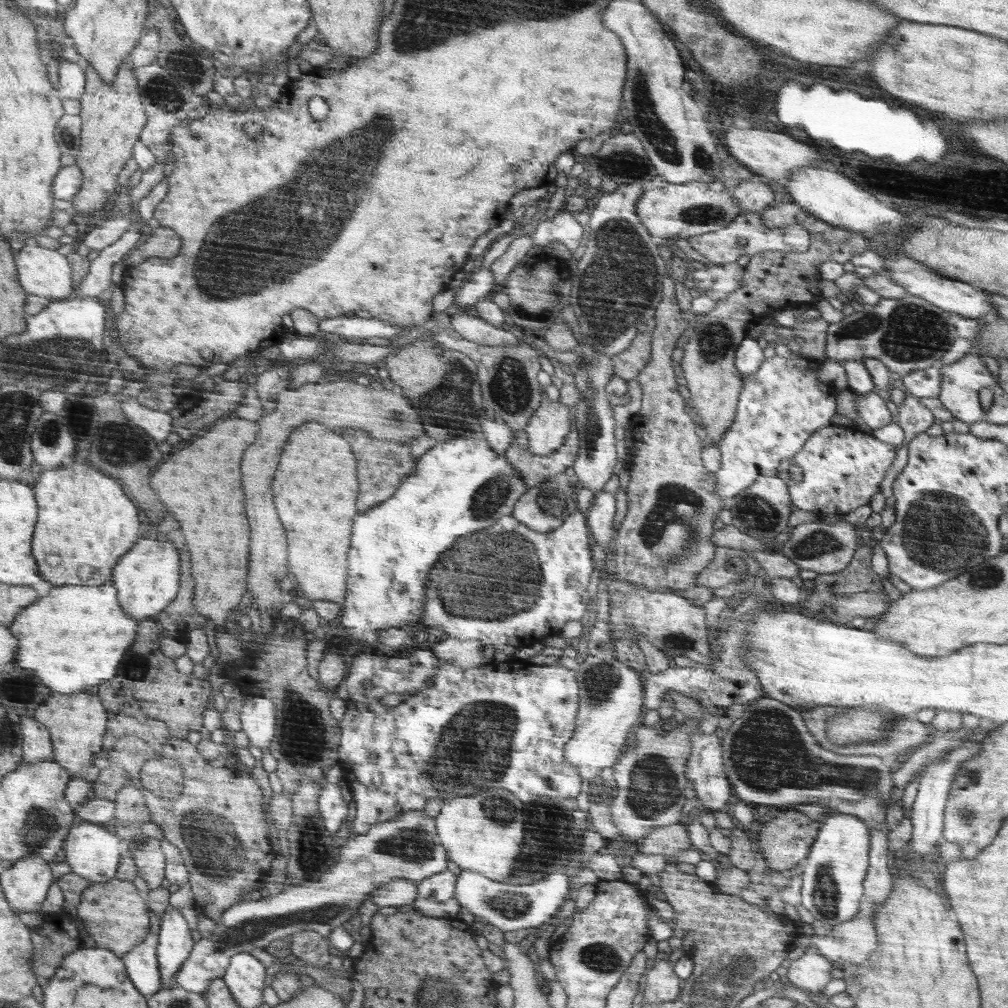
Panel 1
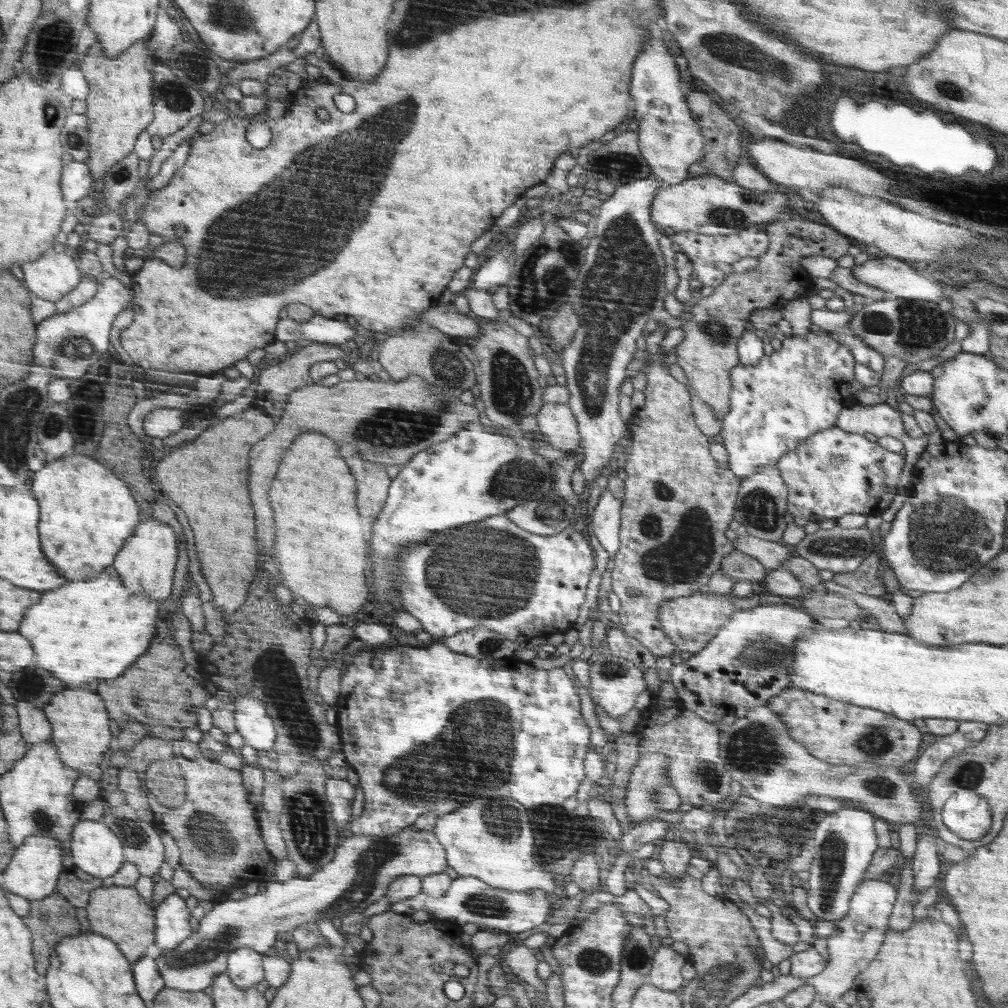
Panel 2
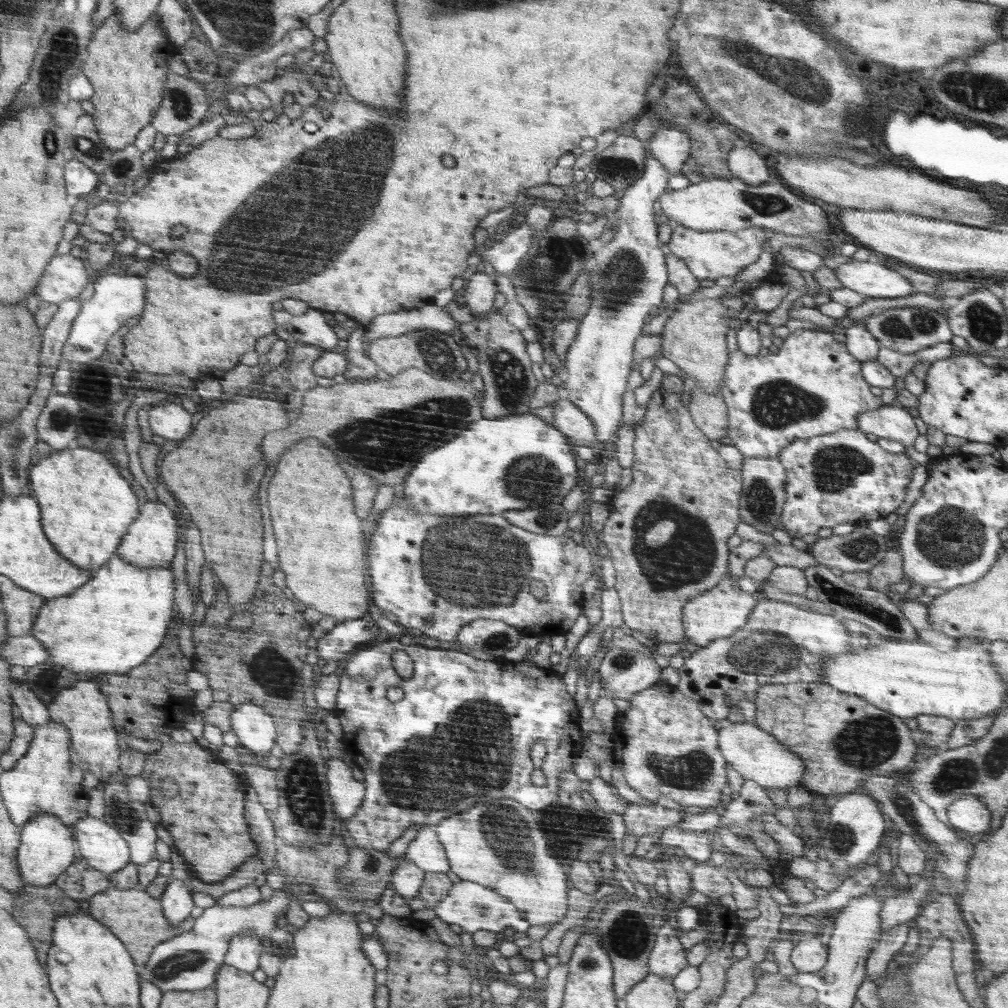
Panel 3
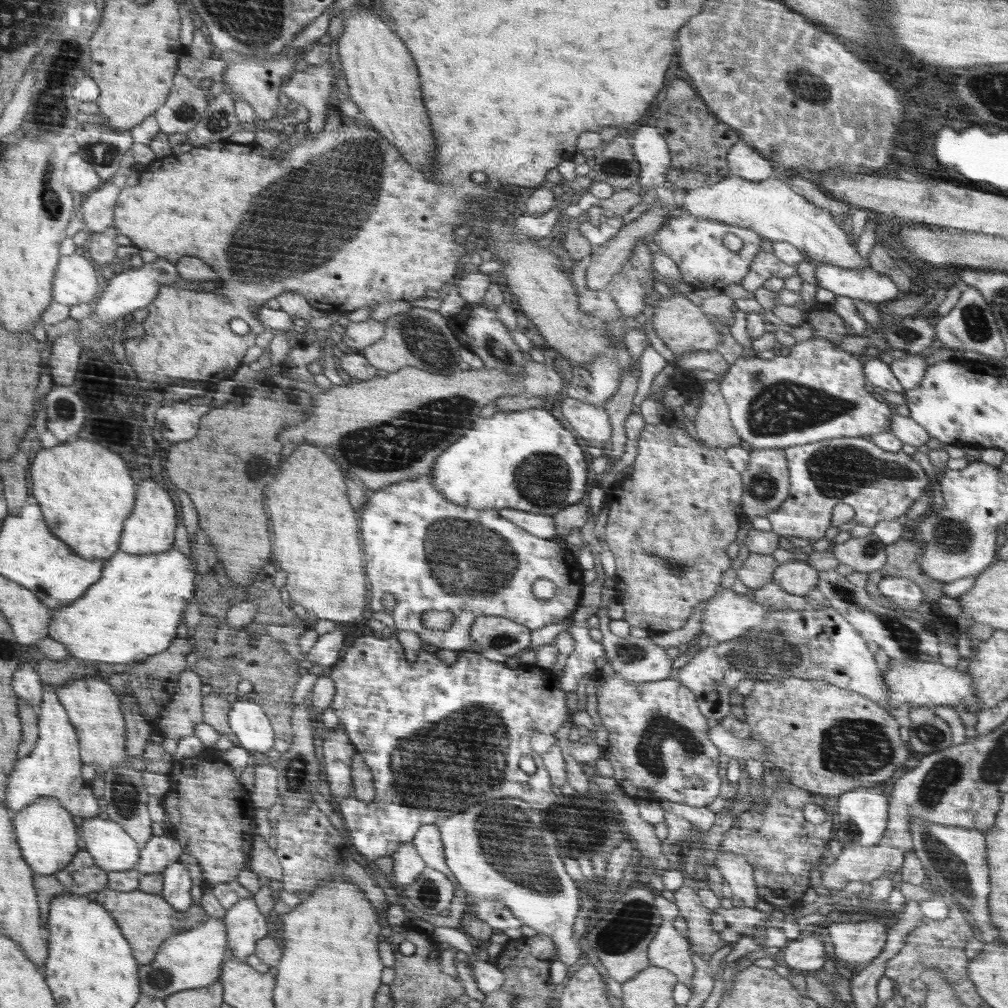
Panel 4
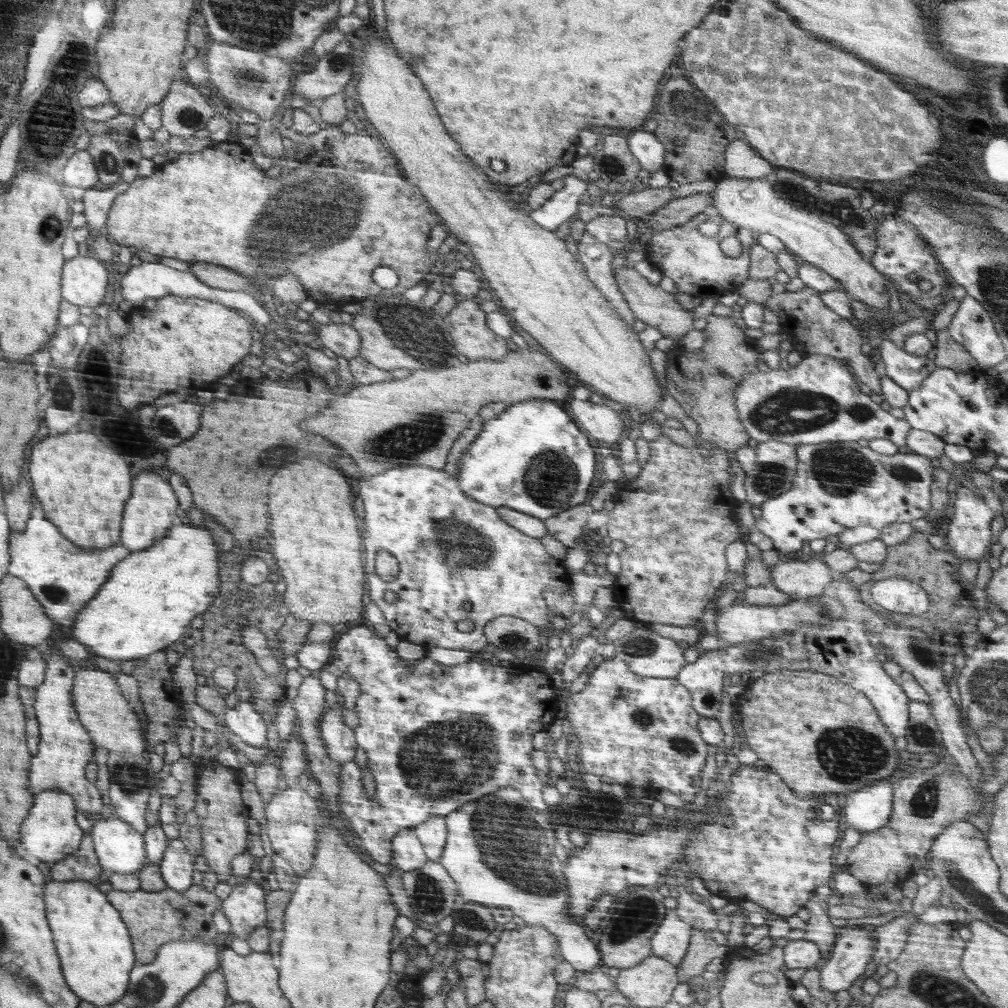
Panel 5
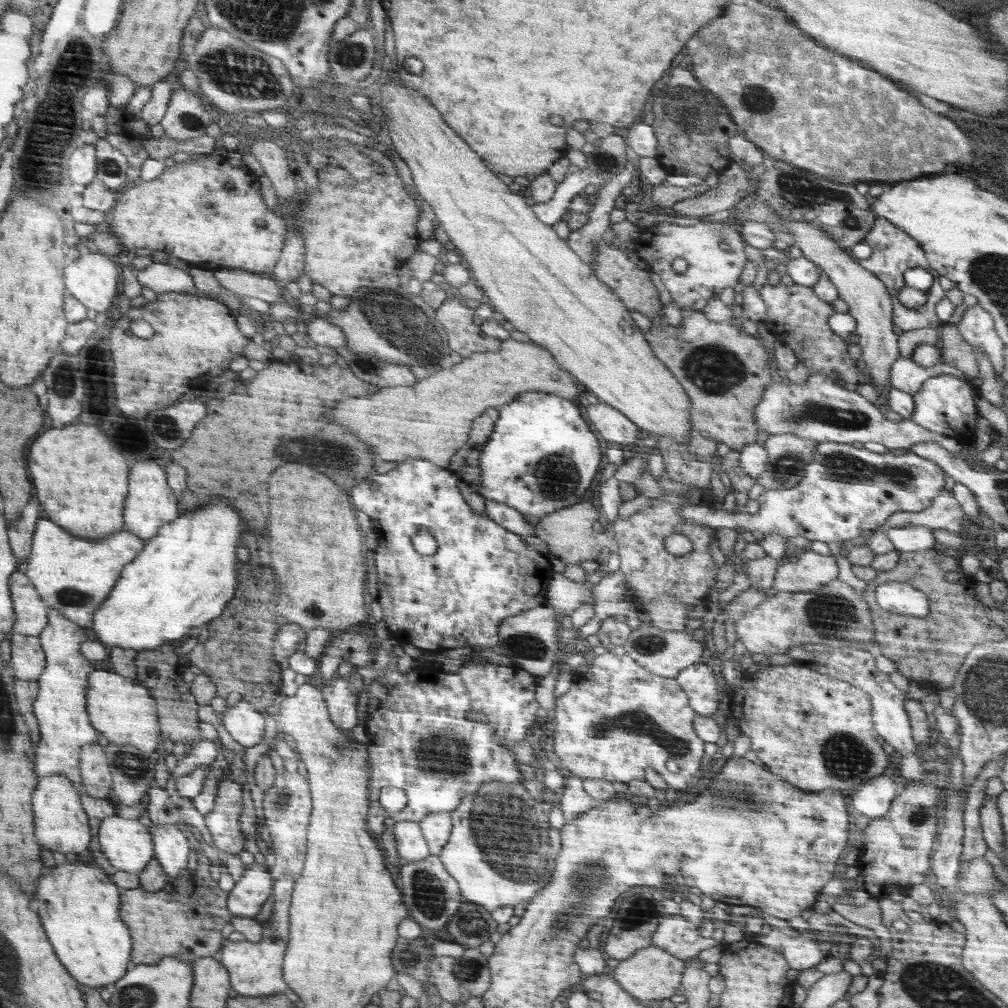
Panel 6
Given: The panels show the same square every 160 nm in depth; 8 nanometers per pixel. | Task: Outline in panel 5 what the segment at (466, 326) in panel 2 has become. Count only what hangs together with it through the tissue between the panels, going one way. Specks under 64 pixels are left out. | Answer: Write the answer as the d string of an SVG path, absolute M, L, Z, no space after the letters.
M340 321L317 325L315 332L322 344L337 356L352 360L359 355L361 338L356 329Z

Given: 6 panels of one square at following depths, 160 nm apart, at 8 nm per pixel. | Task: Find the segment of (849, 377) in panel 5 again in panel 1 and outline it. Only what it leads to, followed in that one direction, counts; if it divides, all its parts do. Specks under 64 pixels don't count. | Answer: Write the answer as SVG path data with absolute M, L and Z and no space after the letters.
M799 353L790 360L774 356L758 372L742 376L744 386L735 422L716 444L721 452L721 467L714 472L715 490L722 502L750 488L760 475L778 477L778 468L786 458L795 456L815 430L831 425L832 417L837 414L837 393L820 381L816 373L816 364Z

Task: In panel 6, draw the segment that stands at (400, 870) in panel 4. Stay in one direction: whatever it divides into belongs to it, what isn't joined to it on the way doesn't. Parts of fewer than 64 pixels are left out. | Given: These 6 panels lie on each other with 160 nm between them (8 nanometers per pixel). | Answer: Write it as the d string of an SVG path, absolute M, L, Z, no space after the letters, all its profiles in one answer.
M404 821L391 824L398 854L408 862L416 862L429 855L428 846L417 822Z

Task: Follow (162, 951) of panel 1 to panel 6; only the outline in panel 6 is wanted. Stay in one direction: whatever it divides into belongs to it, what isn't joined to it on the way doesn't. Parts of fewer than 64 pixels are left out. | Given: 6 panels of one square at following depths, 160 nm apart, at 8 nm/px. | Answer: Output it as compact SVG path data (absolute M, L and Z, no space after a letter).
M154 825L150 830L155 840L155 859L162 865L170 881L178 880L178 874L188 864L190 846L186 836L176 825Z

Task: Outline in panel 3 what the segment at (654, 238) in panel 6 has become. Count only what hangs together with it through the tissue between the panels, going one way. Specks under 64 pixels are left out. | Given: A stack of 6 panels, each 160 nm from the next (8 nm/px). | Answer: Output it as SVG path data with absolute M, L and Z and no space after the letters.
M673 225L672 238L668 242L671 255L678 256L687 263L696 279L716 280L720 277L735 278L746 266L758 261L765 251L769 232L757 227L740 230L740 232L726 232L712 230L712 232L696 232L686 226Z

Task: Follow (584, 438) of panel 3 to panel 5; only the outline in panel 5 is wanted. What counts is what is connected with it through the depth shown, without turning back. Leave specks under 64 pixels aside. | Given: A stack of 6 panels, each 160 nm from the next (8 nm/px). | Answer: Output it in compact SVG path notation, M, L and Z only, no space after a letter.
M573 399L570 410L576 422L580 421L580 428L596 442L617 443L621 437L627 435L628 431L617 407Z

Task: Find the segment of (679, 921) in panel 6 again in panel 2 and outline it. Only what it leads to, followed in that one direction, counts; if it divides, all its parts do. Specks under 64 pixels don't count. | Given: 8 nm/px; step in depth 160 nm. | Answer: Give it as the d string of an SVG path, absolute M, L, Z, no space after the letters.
M657 945L647 982L662 990L677 991L682 986L684 958L670 946Z

